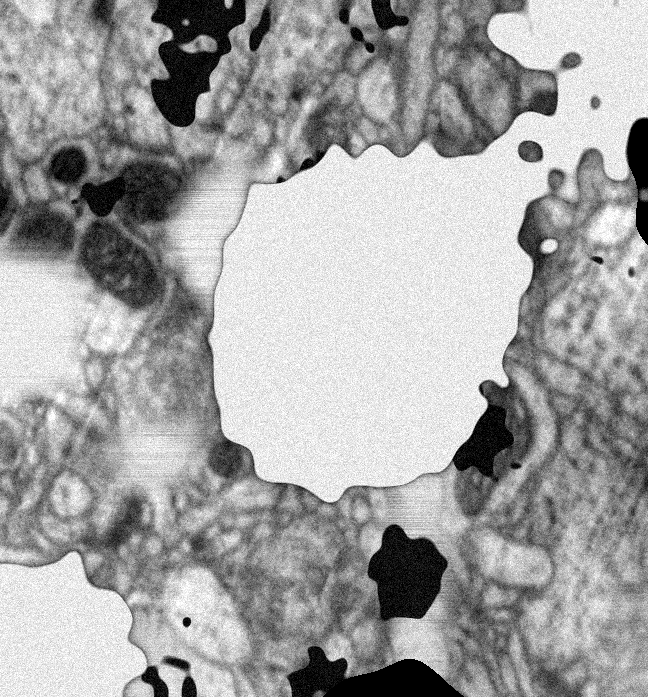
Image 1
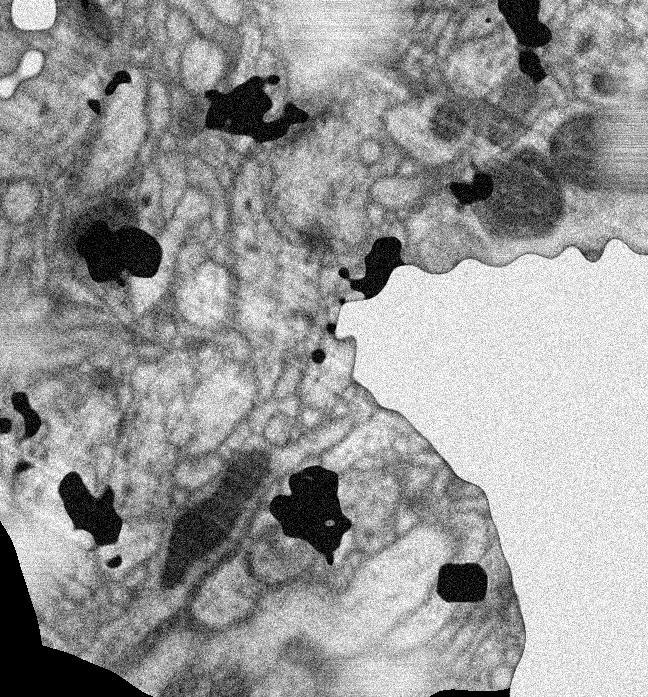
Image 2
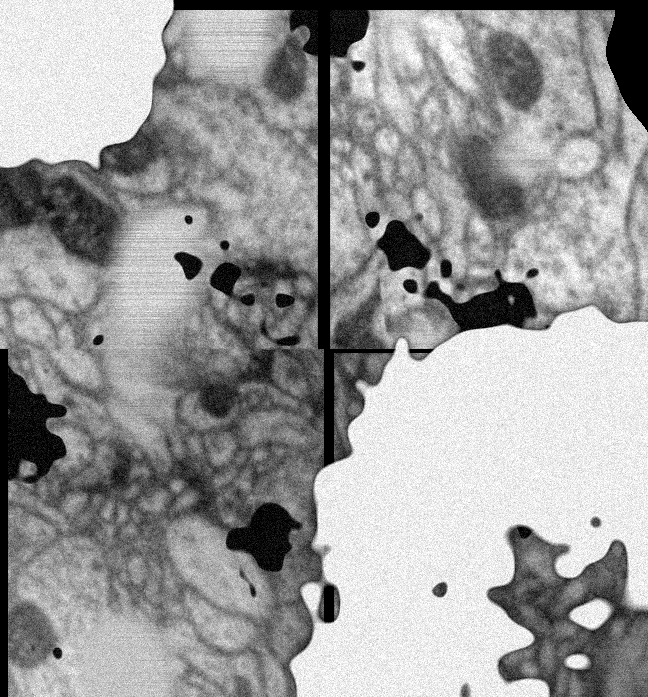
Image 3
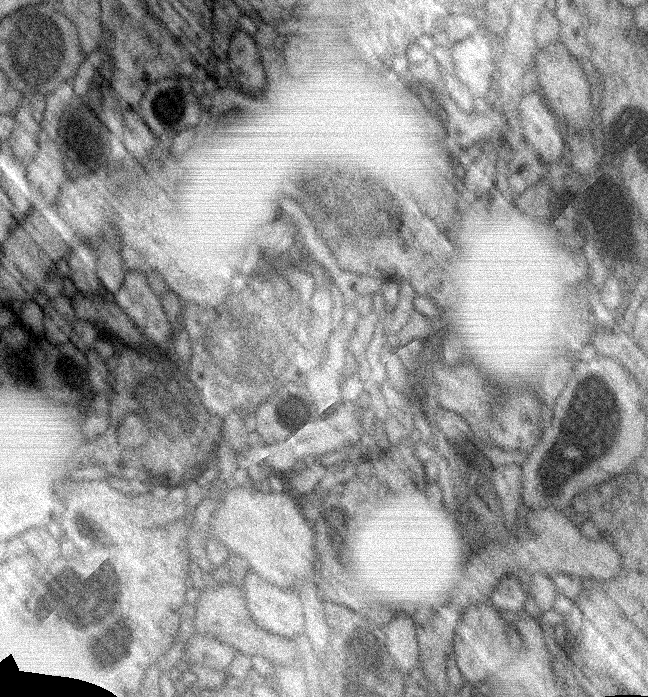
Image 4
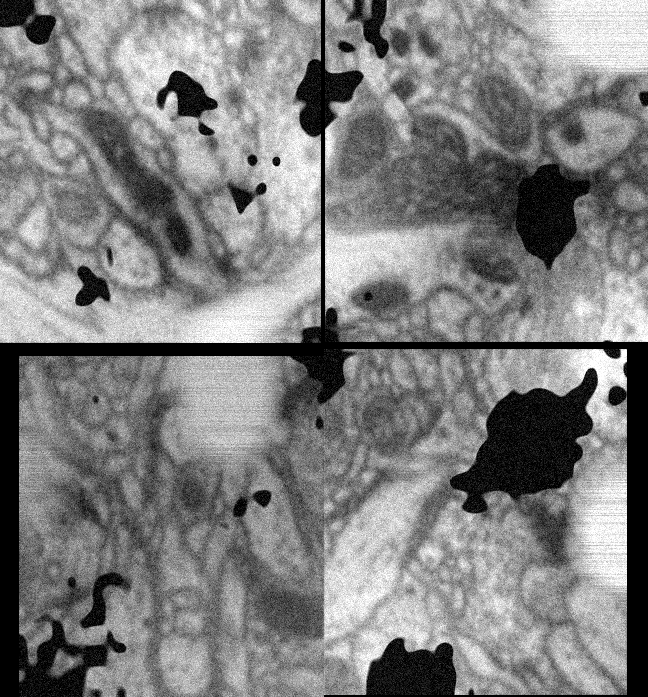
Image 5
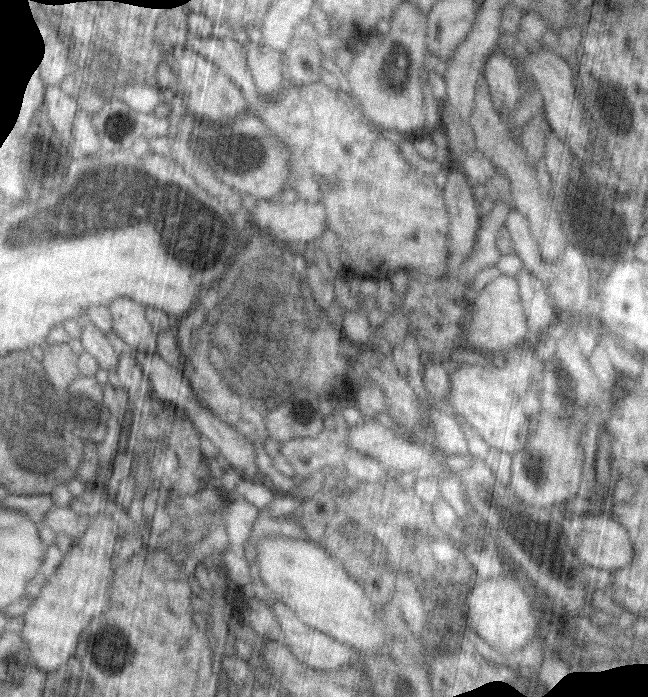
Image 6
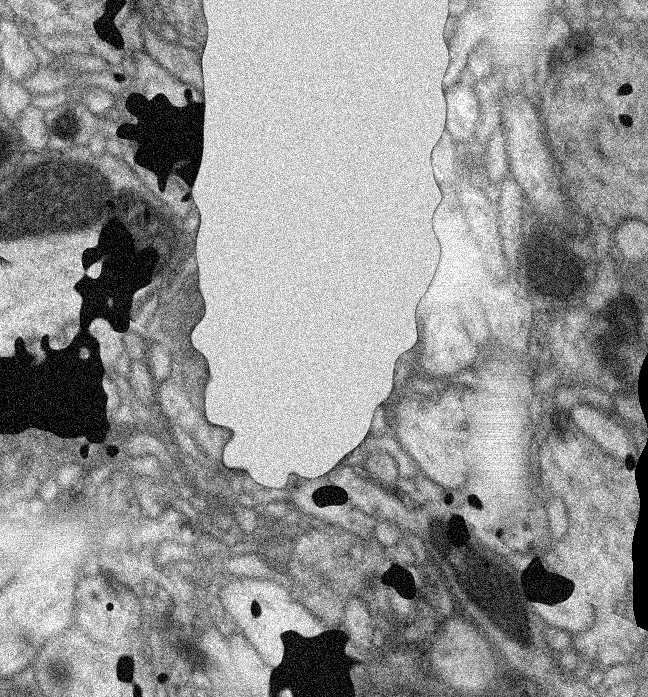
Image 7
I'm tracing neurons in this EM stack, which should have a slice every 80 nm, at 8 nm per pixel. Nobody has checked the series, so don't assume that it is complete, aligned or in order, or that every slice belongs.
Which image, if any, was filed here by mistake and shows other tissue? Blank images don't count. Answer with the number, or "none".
none

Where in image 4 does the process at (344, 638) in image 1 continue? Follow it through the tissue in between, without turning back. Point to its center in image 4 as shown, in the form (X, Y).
(399, 636)

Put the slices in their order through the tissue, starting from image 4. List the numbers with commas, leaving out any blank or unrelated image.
4, 1, 3, 6, 7, 2, 5

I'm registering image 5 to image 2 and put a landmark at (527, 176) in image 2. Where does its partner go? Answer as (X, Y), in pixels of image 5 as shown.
(486, 180)

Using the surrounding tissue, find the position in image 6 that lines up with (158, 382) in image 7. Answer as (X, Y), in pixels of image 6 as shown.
(186, 356)

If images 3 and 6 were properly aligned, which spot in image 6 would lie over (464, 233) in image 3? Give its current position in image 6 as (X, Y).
(560, 271)

